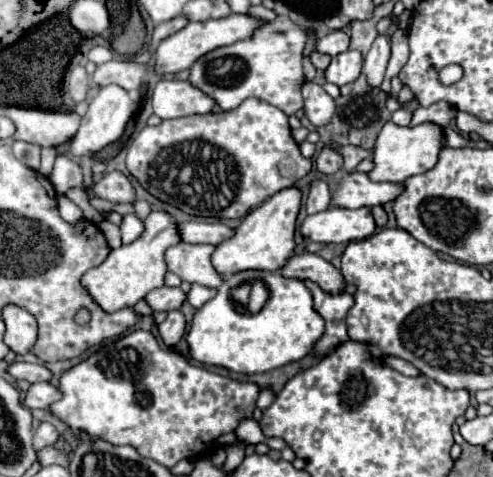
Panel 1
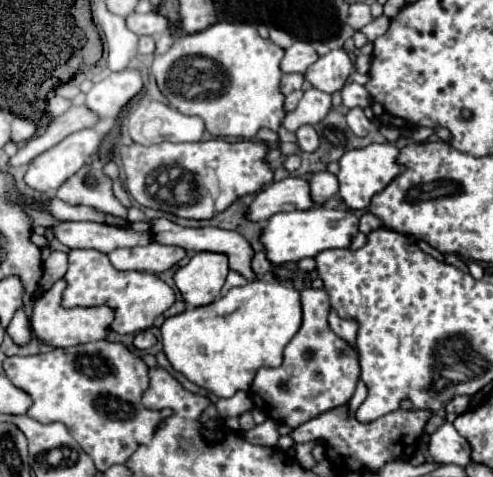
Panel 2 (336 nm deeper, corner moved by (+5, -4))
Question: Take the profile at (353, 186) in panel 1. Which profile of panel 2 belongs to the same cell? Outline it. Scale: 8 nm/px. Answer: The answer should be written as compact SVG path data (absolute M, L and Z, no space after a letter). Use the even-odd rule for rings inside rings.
M286 177L262 189L250 205L248 219L268 221L274 213L284 211L306 211L316 207L310 197L310 183L302 177Z

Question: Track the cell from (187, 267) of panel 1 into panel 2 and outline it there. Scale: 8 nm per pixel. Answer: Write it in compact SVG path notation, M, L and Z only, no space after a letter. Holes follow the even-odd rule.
M150 243L144 247L130 247L130 249L114 249L108 253L110 263L120 271L148 271L148 273L162 273L174 267L180 259L186 257L184 249L174 245L158 245Z

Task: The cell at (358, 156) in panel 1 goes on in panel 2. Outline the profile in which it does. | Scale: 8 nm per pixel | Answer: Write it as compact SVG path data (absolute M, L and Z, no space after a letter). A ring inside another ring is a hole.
M304 125L296 131L296 137L298 137L298 145L302 151L306 153L314 153L314 149L318 149L320 141L318 141L318 133L310 127L310 125Z

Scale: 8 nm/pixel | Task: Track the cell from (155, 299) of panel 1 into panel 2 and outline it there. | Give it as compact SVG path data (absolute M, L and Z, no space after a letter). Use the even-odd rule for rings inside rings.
M72 249L68 253L68 273L64 275L68 287L62 297L64 307L96 307L108 305L116 311L112 331L132 333L152 327L154 319L174 305L174 291L156 275L140 271L118 271L110 265L108 255L96 249Z

